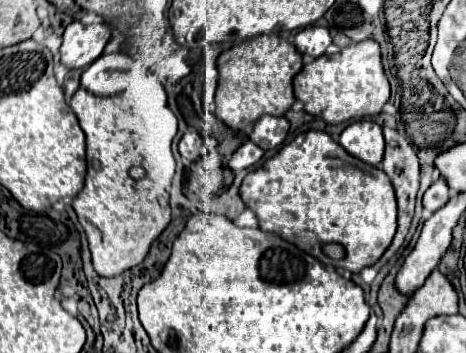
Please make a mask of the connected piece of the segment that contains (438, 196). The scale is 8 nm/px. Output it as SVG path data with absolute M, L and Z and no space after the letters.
M440 178L436 184L432 184L426 192L424 192L424 198L422 198L422 204L424 204L424 210L428 212L436 212L440 210L450 198L450 188L446 186L444 178Z

